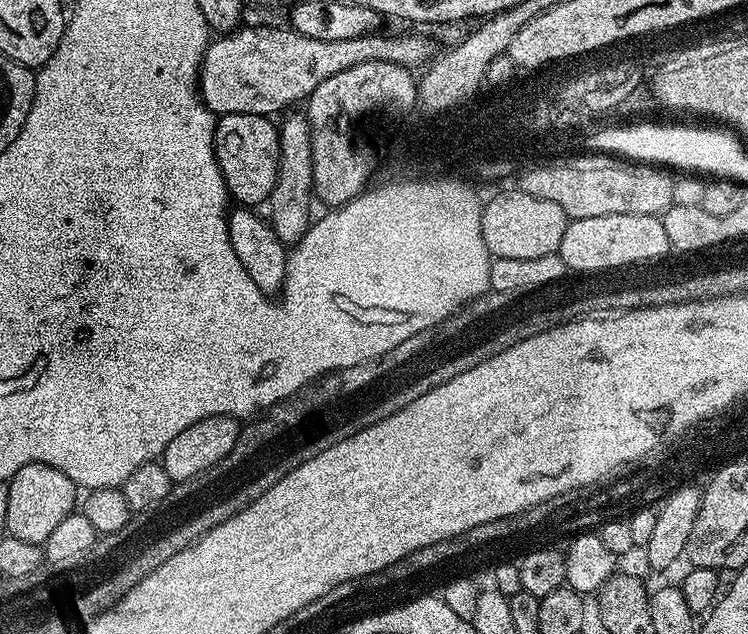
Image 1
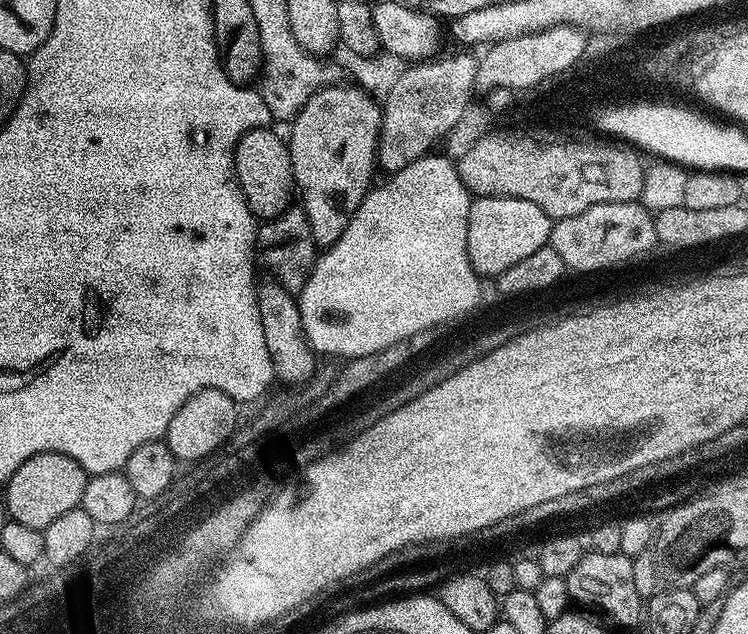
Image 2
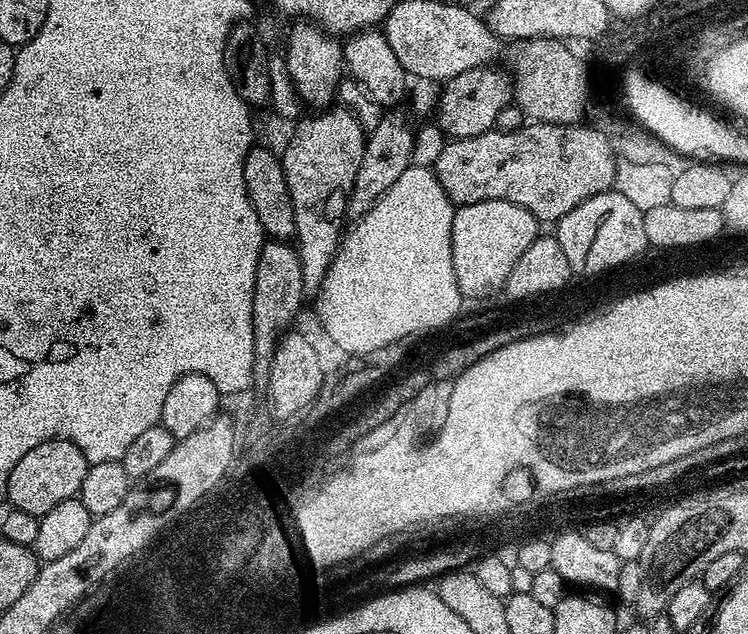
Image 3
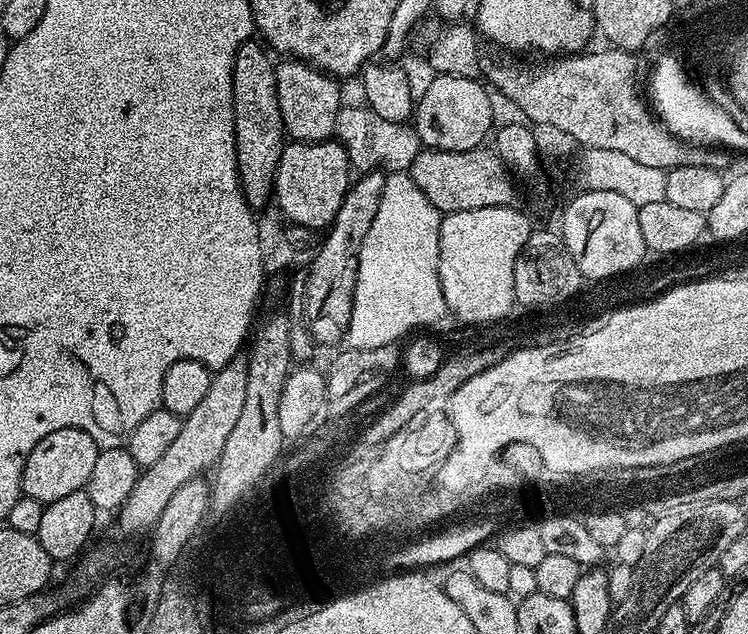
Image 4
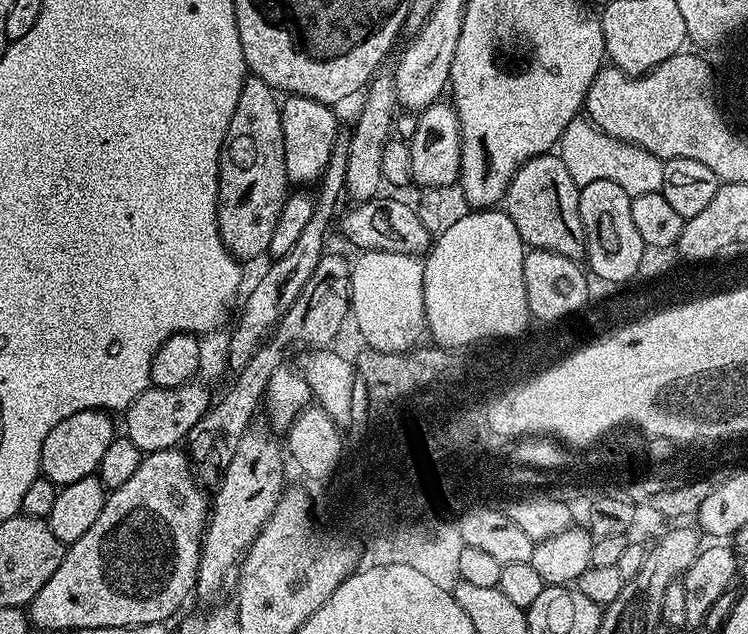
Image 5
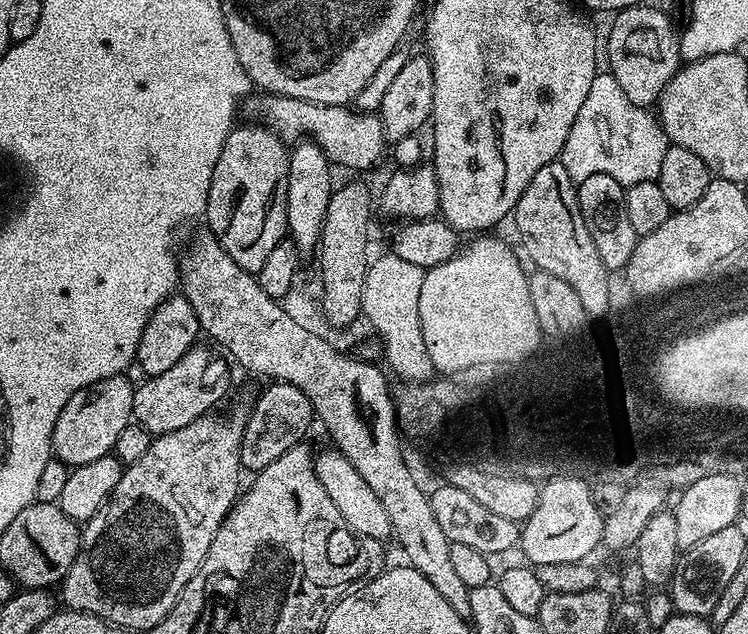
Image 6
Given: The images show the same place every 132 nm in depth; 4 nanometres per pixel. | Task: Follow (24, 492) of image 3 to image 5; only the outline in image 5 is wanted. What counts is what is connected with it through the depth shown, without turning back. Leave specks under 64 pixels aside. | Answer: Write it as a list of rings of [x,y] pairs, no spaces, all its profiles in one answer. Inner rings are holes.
[[[87,408],[70,414],[70,418],[62,418],[62,422],[58,422],[58,426],[46,434],[46,442],[42,442],[40,471],[51,484],[63,486],[78,482],[78,478],[91,476],[99,469],[102,454],[106,454],[106,446],[110,446],[118,432],[108,416],[111,415],[107,411]]]

